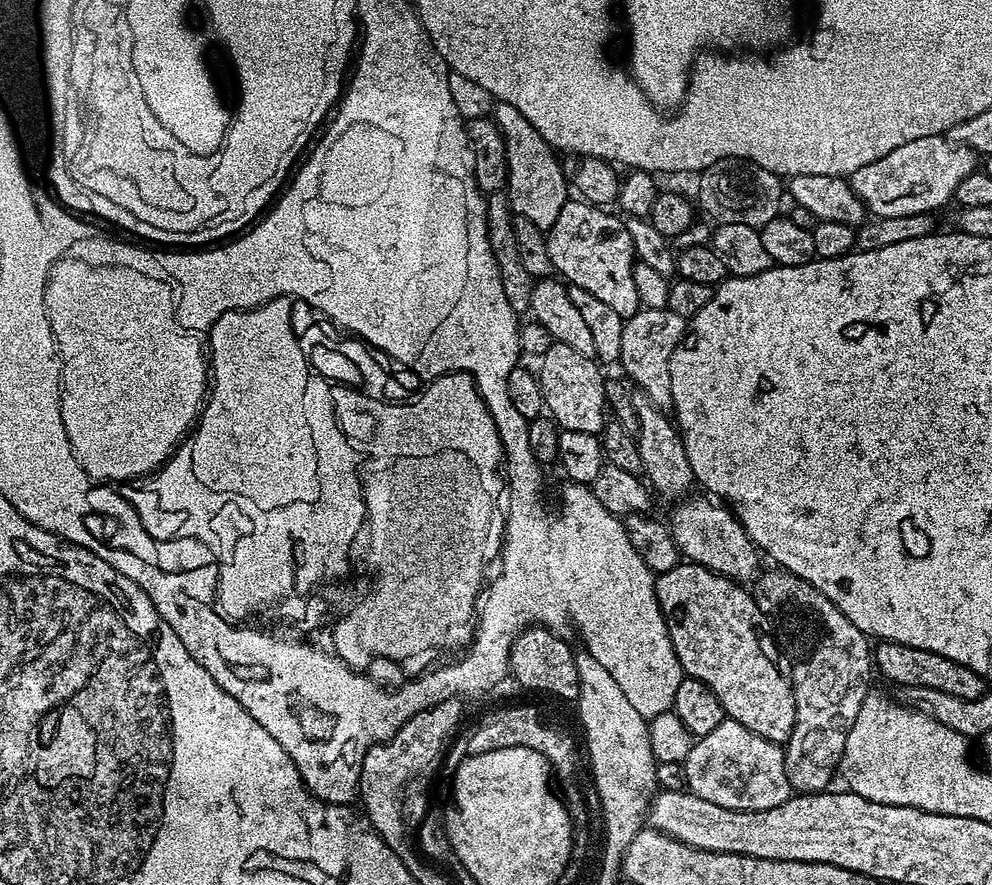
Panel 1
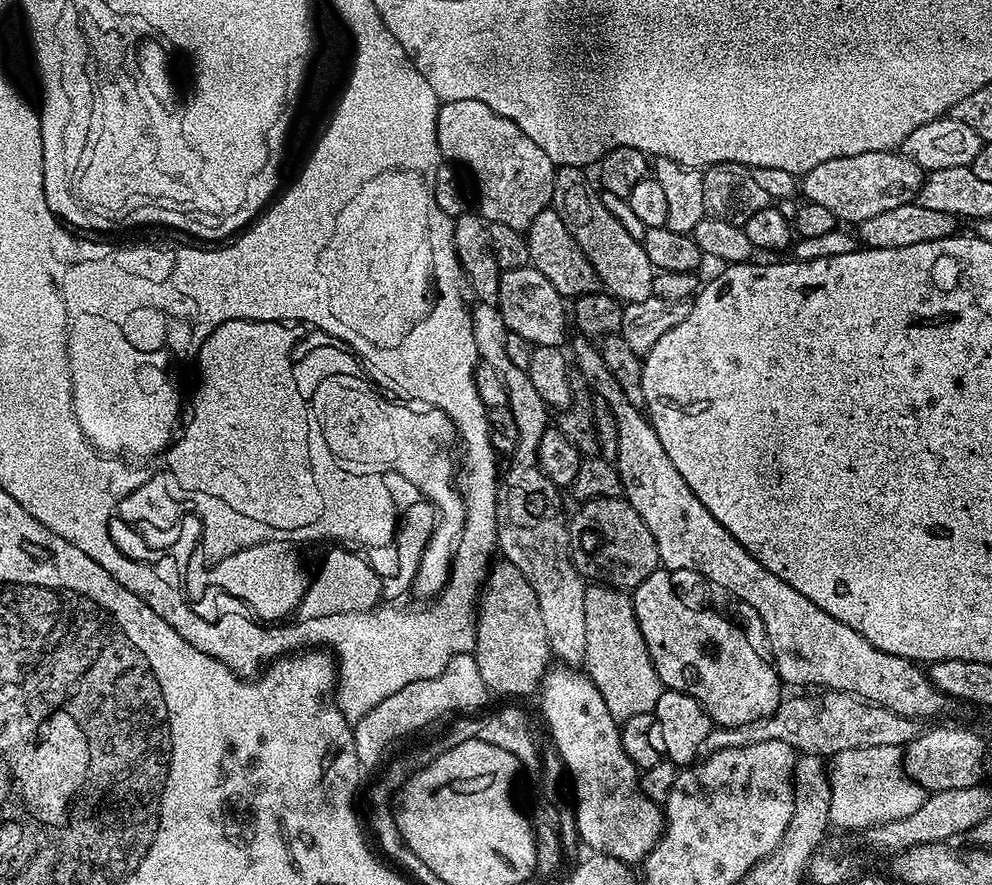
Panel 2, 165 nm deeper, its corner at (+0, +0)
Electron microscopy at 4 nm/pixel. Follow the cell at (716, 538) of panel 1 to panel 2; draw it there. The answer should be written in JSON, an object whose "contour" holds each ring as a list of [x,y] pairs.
{"contour":[[[576,338],[572,356],[575,371],[582,373],[593,393],[612,407],[618,430],[614,463],[620,475],[622,496],[638,510],[638,518],[650,526],[661,565],[673,574],[697,572],[710,583],[725,588],[730,595],[737,596],[742,603],[749,604],[764,627],[767,651],[785,685],[817,684],[824,688],[820,690],[848,692],[906,717],[936,716],[943,710],[944,693],[932,685],[927,671],[917,661],[886,654],[886,650],[878,650],[878,646],[866,642],[858,630],[850,630],[850,626],[838,622],[838,618],[830,618],[826,610],[814,606],[814,602],[798,594],[794,586],[770,574],[770,570],[766,570],[766,566],[762,566],[762,562],[743,548],[738,538],[734,538],[734,534],[730,534],[730,530],[698,502],[698,494],[686,486],[686,478],[682,478],[682,474],[674,470],[674,462],[666,458],[666,450],[662,450],[662,442],[658,442],[652,421],[637,405],[628,401],[610,374],[599,347],[591,339]]]}

